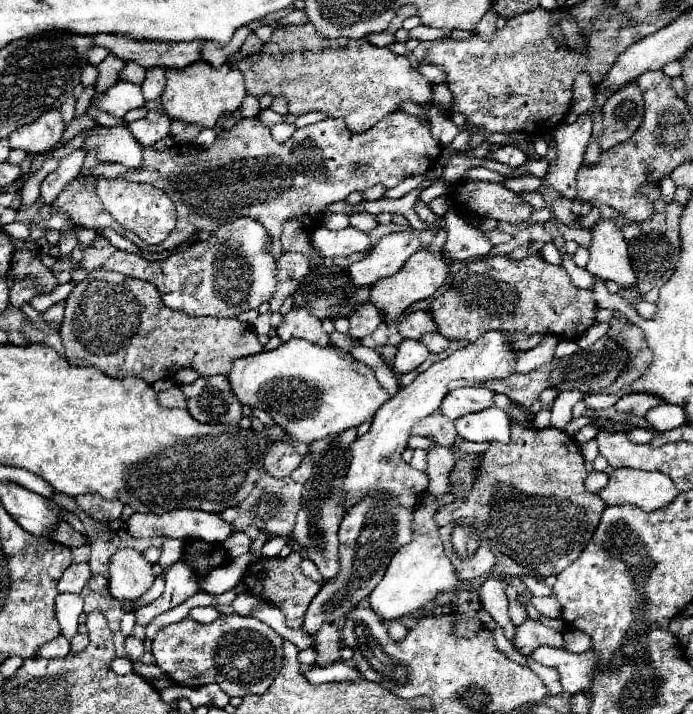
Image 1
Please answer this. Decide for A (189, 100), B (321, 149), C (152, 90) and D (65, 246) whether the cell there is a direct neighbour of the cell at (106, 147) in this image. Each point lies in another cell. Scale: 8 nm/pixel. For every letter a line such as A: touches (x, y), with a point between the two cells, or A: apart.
A: apart
B: touches (126, 165)
C: apart
D: apart

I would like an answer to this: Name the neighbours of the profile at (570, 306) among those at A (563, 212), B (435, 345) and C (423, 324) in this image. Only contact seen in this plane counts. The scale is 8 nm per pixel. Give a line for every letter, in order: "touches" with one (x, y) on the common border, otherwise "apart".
A: apart
B: touches (444, 336)
C: touches (434, 321)

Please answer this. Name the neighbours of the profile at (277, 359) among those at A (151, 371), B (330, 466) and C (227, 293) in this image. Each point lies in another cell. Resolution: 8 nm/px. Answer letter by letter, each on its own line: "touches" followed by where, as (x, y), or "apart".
A: touches (242, 357)
B: touches (333, 434)
C: apart

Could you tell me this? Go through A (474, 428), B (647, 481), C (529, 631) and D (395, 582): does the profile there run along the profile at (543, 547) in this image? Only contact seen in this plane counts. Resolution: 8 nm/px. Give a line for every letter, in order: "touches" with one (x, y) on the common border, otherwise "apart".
A: touches (502, 441)
B: touches (602, 499)
C: apart
D: touches (435, 516)

